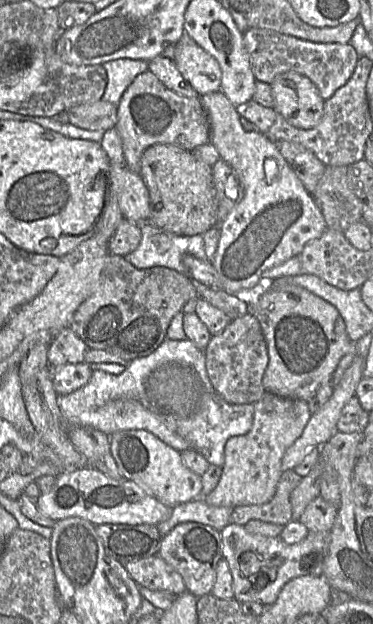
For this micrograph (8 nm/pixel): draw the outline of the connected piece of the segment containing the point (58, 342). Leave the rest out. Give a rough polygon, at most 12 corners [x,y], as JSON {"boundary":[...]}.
{"boundary":[[71,328],[49,344],[49,367],[82,363],[88,346]]}

